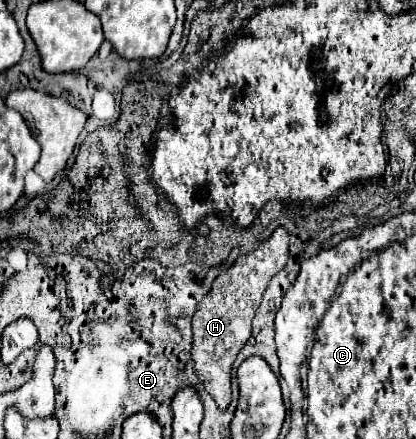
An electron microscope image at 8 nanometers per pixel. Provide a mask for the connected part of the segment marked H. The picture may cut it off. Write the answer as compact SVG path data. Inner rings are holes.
M277 227L273 231L273 235L259 249L237 257L237 261L229 269L223 269L217 275L217 279L213 281L213 289L209 291L209 295L199 303L199 311L193 317L193 349L191 349L191 355L195 361L195 373L205 383L205 389L213 395L219 409L227 409L227 405L231 401L231 369L233 369L233 363L237 359L237 353L245 347L245 343L251 337L251 321L253 321L253 315L255 315L255 311L263 299L263 291L267 289L273 275L277 275L287 265L287 257L289 257L289 235L287 235L287 229Z

